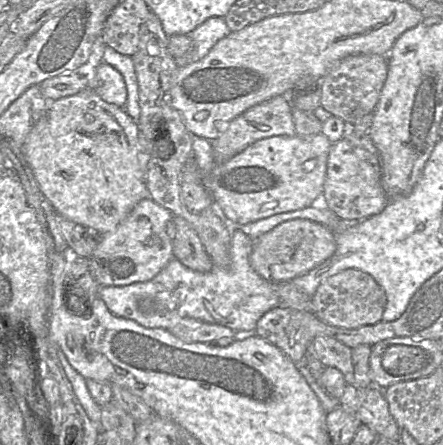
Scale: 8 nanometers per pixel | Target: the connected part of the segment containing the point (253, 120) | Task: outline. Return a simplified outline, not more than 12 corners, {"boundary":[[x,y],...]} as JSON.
{"boundary":[[279,95],[254,105],[209,141],[220,165],[254,142],[296,136]]}

